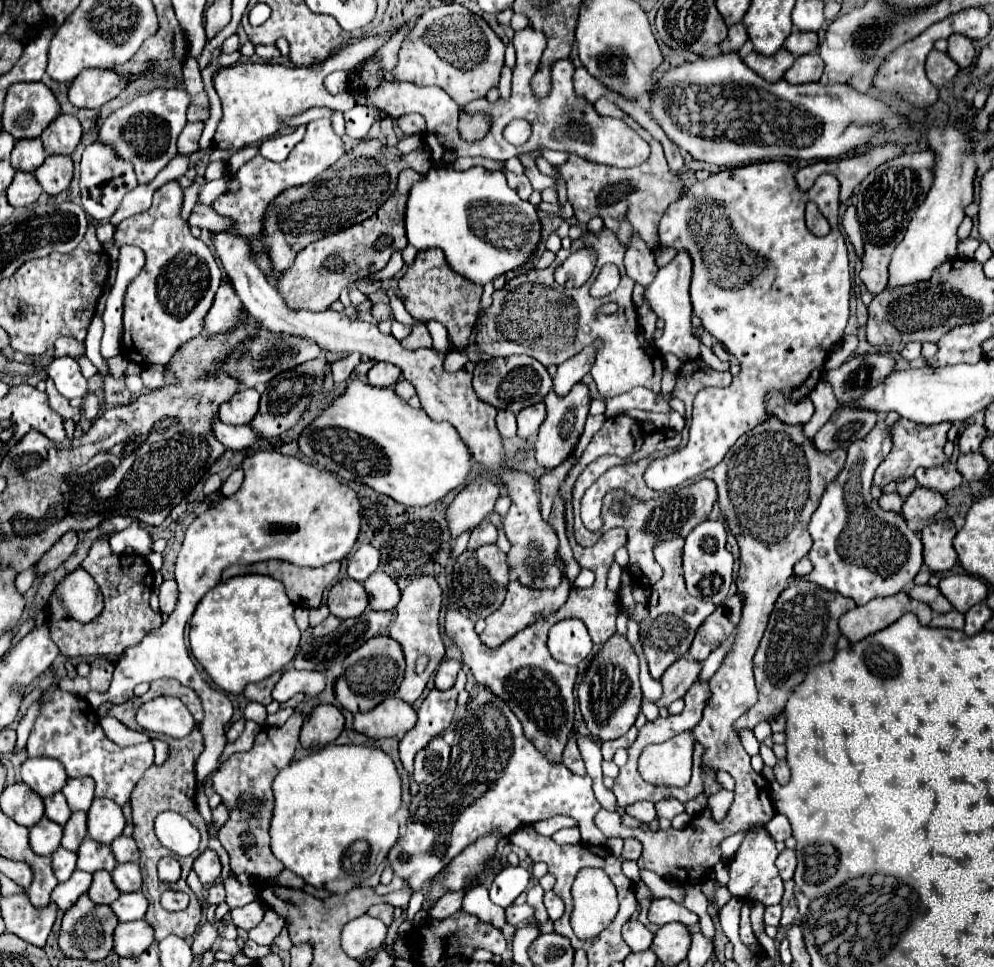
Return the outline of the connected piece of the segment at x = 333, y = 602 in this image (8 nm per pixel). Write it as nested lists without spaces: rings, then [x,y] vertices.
[[[345,578],[339,580],[331,590],[329,590],[329,598],[327,598],[327,606],[331,610],[333,616],[347,620],[347,618],[357,618],[359,614],[365,612],[367,608],[367,592],[363,588],[363,584]]]

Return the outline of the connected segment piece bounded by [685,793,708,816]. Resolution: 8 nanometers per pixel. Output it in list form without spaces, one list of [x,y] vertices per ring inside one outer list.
[[[701,793],[694,799],[689,800],[689,802],[685,804],[686,812],[693,816],[693,812],[698,813],[699,811],[701,811],[707,805],[707,798],[708,797],[705,796],[705,794]]]

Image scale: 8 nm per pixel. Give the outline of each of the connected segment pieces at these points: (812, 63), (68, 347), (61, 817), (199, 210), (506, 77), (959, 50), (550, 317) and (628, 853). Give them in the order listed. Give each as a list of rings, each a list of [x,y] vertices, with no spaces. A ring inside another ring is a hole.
[[[807,54],[795,58],[791,70],[783,74],[783,80],[789,84],[807,84],[807,82],[817,82],[823,74],[823,60],[817,54]]]
[[[63,336],[54,344],[54,355],[73,356],[75,360],[85,352],[85,344],[75,340],[73,336]]]
[[[57,792],[57,794],[53,794],[53,796],[49,796],[49,798],[45,800],[45,816],[47,816],[49,820],[57,822],[59,826],[63,826],[63,824],[69,820],[71,810],[69,810],[67,800],[65,800],[65,796],[63,796],[61,792]]]
[[[195,206],[193,214],[189,218],[189,226],[197,226],[197,228],[205,228],[209,232],[217,232],[223,230],[223,226],[227,226],[229,220],[225,220],[223,216],[215,214],[215,210],[211,210],[211,206]]]
[[[503,66],[501,80],[499,80],[499,86],[497,88],[501,92],[501,98],[505,98],[511,92],[511,68],[509,66]]]
[[[951,34],[947,38],[947,42],[949,42],[947,54],[959,64],[959,68],[969,68],[975,62],[975,48],[967,36]]]
[[[603,228],[601,234],[585,232],[583,238],[579,238],[575,242],[575,248],[593,248],[597,252],[597,264],[595,264],[593,278],[597,276],[597,272],[599,272],[599,268],[603,264],[611,262],[611,264],[621,266],[621,284],[619,284],[619,288],[613,294],[605,296],[605,298],[591,298],[591,294],[589,294],[589,288],[593,284],[591,280],[585,286],[575,288],[575,290],[561,288],[555,282],[555,276],[553,276],[555,266],[545,268],[545,270],[523,272],[521,276],[509,280],[503,290],[495,292],[491,308],[479,316],[479,320],[477,320],[477,346],[479,346],[479,352],[485,352],[487,356],[527,354],[527,356],[535,356],[543,366],[551,366],[551,364],[559,366],[559,364],[563,364],[563,360],[571,358],[573,354],[581,352],[585,346],[599,340],[603,346],[601,346],[601,350],[597,350],[597,358],[595,358],[595,364],[593,364],[593,380],[595,380],[597,390],[601,392],[603,398],[613,398],[613,396],[625,394],[633,386],[645,386],[645,388],[651,388],[653,392],[659,392],[661,390],[661,372],[665,368],[663,366],[663,356],[659,354],[654,346],[646,342],[641,328],[637,326],[637,312],[635,312],[635,306],[631,302],[631,292],[633,292],[635,282],[631,282],[631,278],[623,270],[625,246],[619,244],[619,240],[615,238],[615,234],[611,234],[611,230]],[[605,302],[615,302],[619,306],[617,314],[613,314],[611,318],[595,318],[595,310]]]
[[[627,838],[627,840],[625,840],[625,846],[623,846],[623,854],[621,854],[619,858],[621,858],[621,860],[637,860],[639,856],[641,856],[639,840]]]

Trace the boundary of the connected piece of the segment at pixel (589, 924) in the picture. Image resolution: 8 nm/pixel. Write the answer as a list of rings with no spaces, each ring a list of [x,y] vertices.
[[[581,870],[573,884],[571,928],[581,940],[593,940],[617,914],[617,894],[603,870]]]

